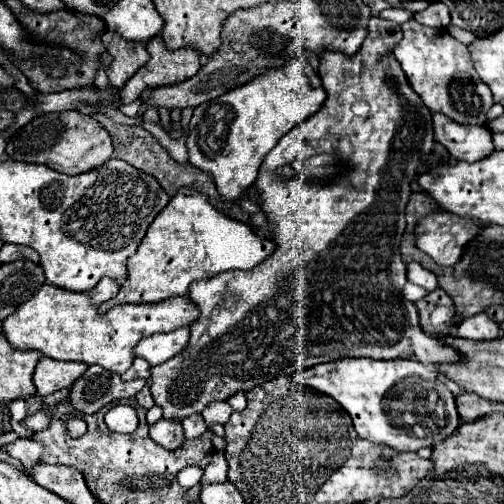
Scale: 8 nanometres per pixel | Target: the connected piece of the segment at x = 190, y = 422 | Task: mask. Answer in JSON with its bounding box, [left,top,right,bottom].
[183,414,207,438]

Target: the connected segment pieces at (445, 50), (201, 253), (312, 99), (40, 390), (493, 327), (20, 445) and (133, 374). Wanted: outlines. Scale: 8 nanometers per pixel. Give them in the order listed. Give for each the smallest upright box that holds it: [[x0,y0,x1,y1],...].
[[393,20,493,124],[99,188,273,314],[189,56,325,200],[33,356,87,396],[455,314,501,340],[3,438,43,470],[121,358,151,380]]

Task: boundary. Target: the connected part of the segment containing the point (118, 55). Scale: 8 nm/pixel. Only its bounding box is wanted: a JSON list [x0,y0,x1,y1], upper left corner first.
[103,30,149,90]

